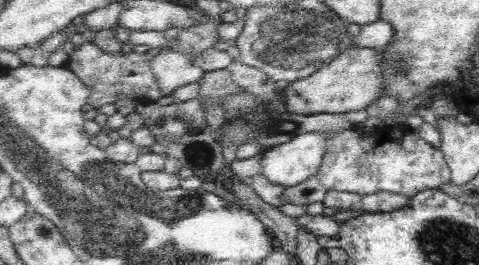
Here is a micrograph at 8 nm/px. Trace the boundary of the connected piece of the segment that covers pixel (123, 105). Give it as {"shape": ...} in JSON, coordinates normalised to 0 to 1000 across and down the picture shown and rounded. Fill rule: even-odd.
{"shape":[[[190,155],[173,158],[171,170],[161,174],[144,204],[136,253],[150,264],[184,325],[182,389],[196,408],[236,389],[242,423],[263,438],[282,423],[286,389],[280,366],[292,351],[301,351],[307,370],[324,385],[338,366],[324,283],[309,238],[309,223],[319,215],[317,200],[301,208],[292,185],[282,185],[271,200],[246,200],[246,208],[225,204]],[[248,245],[257,249],[257,268]],[[259,253],[263,257],[261,272]]]}

